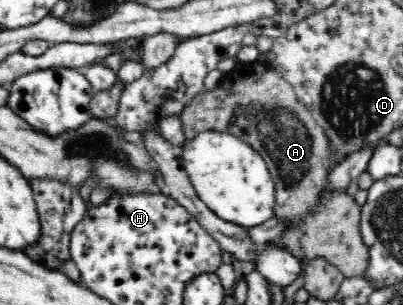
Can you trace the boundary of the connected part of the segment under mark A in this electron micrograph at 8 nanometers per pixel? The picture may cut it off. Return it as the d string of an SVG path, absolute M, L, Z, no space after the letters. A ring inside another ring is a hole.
M267 61L238 62L227 73L223 73L218 85L212 91L197 93L190 105L187 105L179 115L184 126L187 141L203 131L219 131L229 133L252 145L267 163L268 171L275 183L276 205L274 216L294 220L288 233L276 237L272 242L282 244L306 264L316 256L322 256L333 264L345 278L362 277L366 273L368 250L359 232L360 205L356 205L353 196L344 193L334 193L332 197L323 199L319 193L325 186L327 175L334 165L329 160L330 148L325 131L314 120L312 111L308 109L296 95L290 82L286 81Z

